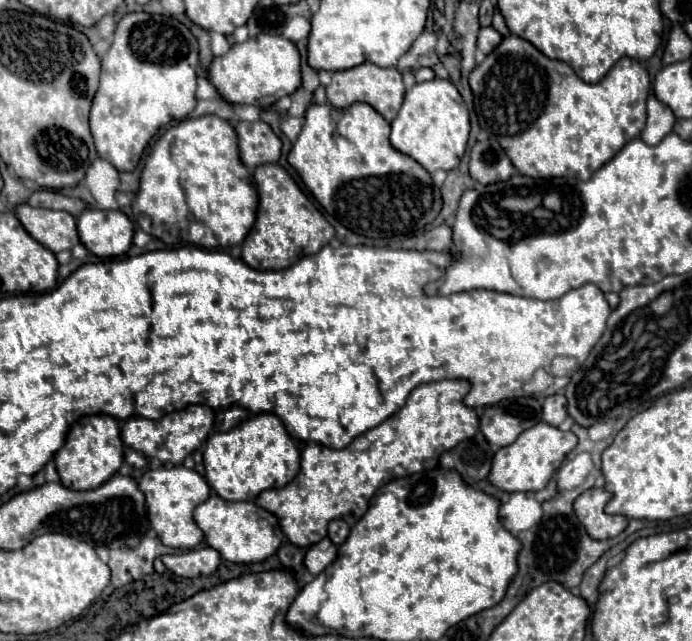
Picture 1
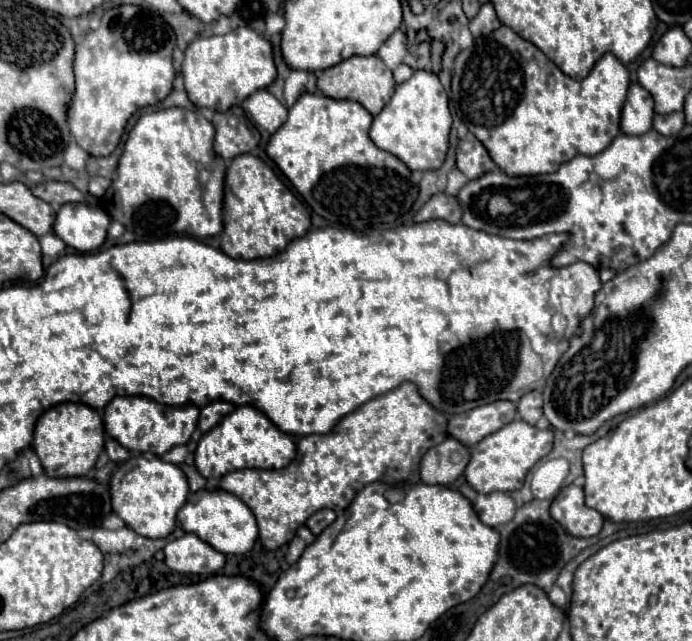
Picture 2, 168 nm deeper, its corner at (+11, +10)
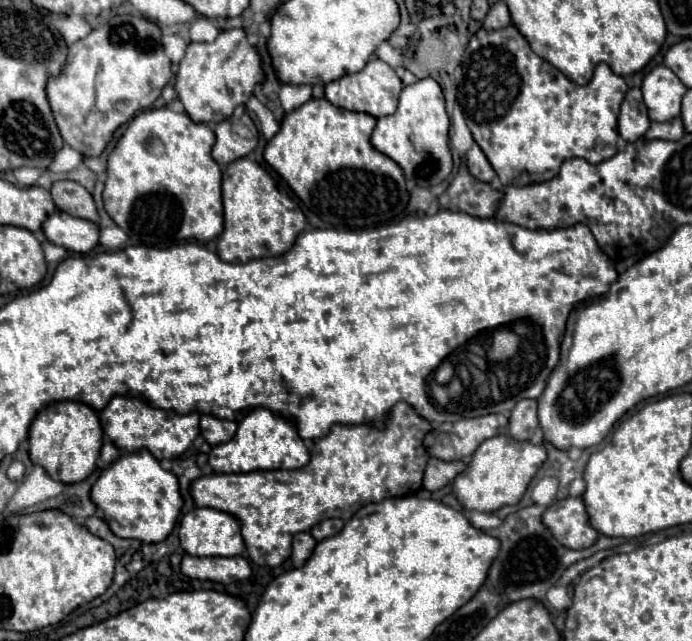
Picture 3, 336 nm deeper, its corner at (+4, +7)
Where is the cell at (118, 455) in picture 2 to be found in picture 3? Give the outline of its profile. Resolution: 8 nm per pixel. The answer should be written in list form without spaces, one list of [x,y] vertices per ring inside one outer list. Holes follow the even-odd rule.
[[[105,441],[105,443],[103,443],[103,449],[101,449],[101,461],[103,461],[105,465],[113,463],[119,455],[121,455],[121,453],[119,453],[119,449],[117,449],[111,441]]]

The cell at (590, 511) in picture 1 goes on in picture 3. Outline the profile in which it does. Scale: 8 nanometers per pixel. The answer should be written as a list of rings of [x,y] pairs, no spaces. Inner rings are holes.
[[[567,497],[547,507],[543,525],[563,543],[563,547],[585,549],[597,539],[597,531],[589,525],[585,503],[581,497]]]

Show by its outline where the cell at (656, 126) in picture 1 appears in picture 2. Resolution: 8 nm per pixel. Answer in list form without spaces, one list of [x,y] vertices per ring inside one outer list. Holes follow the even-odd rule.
[[[632,84],[628,90],[628,98],[626,104],[622,108],[622,130],[626,134],[644,134],[652,128],[652,120],[654,120],[654,104],[652,104],[652,94],[644,88],[640,88],[640,84]]]

